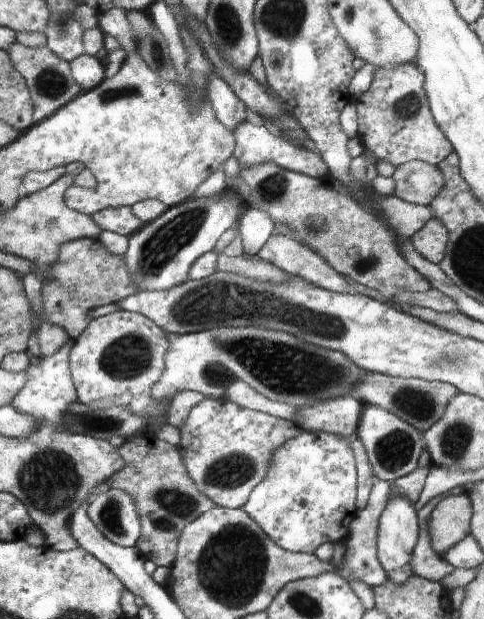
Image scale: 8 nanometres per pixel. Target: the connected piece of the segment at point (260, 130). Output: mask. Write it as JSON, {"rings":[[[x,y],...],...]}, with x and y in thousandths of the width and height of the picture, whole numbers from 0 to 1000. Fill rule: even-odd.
{"rings":[[[506,192],[490,208],[481,208],[486,221],[486,244],[481,254],[490,257],[494,270],[527,270],[535,263],[568,263],[576,270],[614,278],[638,286],[661,288],[676,278],[676,267],[661,249],[649,239],[607,236],[601,228],[593,228],[589,220],[570,213],[558,213],[545,202],[527,202]]]}

